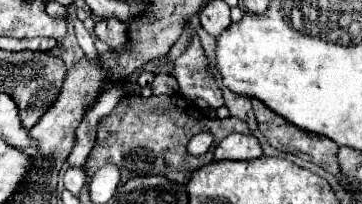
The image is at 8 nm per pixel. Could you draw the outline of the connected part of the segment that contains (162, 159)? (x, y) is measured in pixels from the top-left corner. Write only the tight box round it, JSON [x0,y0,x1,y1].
[88,94,254,184]

